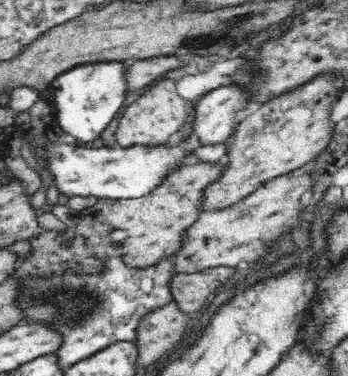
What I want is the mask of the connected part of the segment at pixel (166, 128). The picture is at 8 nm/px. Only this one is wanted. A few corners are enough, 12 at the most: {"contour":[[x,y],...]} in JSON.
{"contour":[[164,78],[124,107],[120,147],[163,146],[191,103]]}

